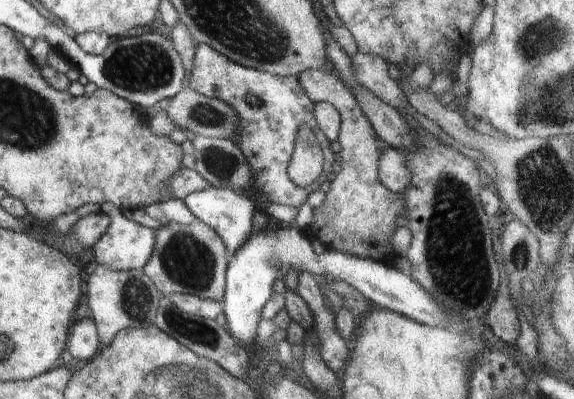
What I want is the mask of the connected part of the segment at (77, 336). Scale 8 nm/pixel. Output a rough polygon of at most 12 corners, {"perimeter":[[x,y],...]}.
{"perimeter":[[92,317],[68,333],[74,359],[91,360],[101,349]]}

